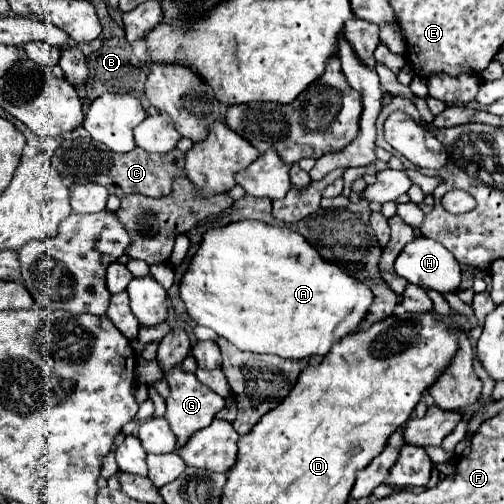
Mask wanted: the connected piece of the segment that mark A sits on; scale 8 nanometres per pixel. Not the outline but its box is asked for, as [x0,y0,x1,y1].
[180,220,372,358]

